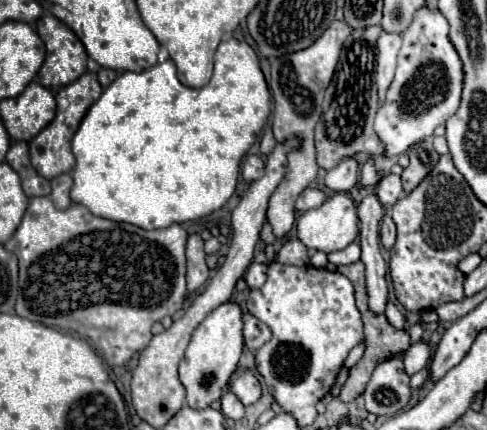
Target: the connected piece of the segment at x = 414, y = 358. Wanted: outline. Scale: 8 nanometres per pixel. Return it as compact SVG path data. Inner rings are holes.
M416 342L408 348L406 356L404 356L404 368L406 368L406 374L416 374L420 370L424 370L428 366L428 360L430 360L430 350L428 350L428 344L426 342Z

